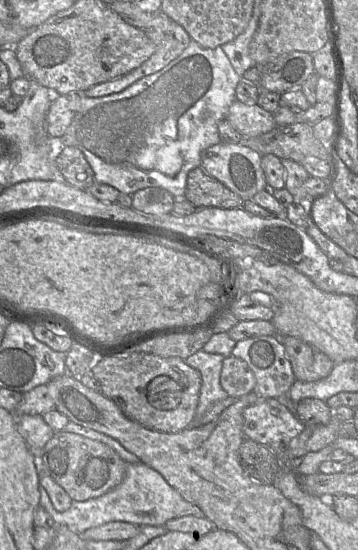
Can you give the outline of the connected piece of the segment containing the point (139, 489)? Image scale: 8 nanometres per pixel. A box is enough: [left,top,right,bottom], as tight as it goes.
[39,462,205,534]

